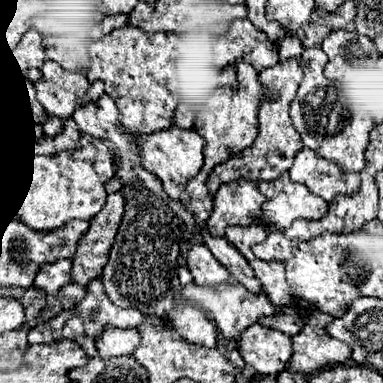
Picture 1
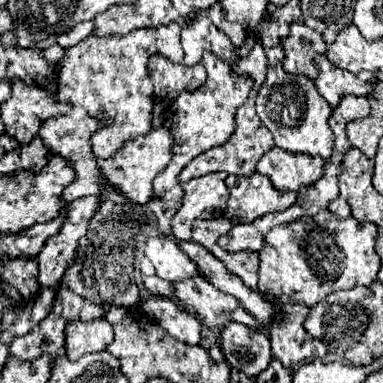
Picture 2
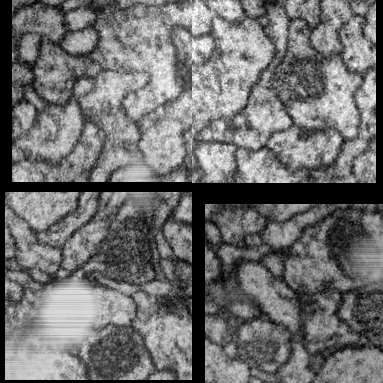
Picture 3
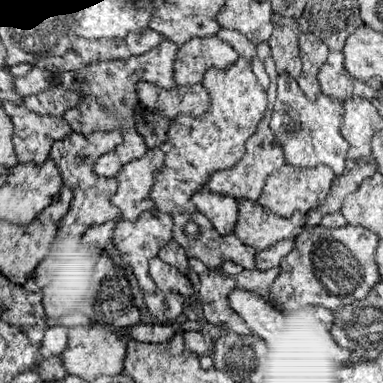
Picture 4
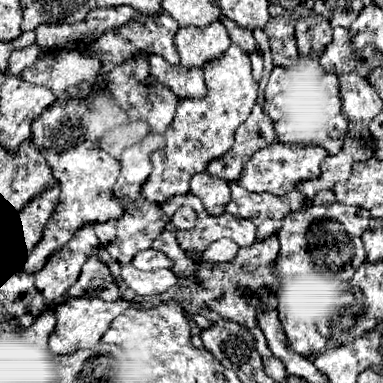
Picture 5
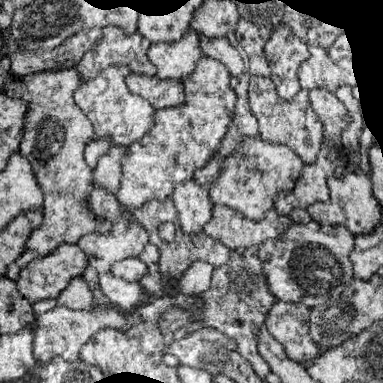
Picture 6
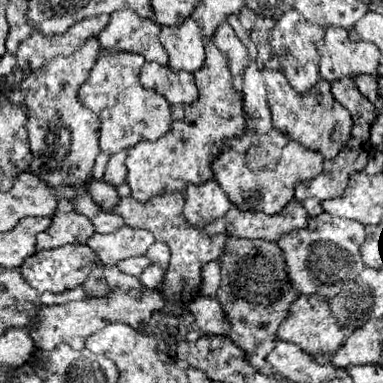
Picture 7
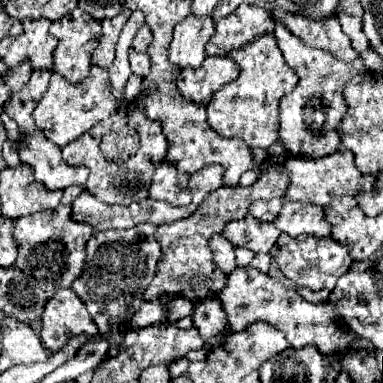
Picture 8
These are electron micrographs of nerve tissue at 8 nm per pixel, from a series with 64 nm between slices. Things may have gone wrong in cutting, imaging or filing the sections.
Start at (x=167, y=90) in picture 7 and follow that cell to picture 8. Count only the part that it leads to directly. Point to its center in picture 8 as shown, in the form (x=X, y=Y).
(x=200, y=84)

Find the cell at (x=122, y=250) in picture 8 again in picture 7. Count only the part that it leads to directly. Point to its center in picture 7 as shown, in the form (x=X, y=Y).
(x=254, y=290)

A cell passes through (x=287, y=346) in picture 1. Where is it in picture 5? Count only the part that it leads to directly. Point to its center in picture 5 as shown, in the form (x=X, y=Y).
(x=234, y=348)

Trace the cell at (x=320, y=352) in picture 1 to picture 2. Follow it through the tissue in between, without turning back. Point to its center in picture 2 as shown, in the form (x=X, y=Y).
(x=289, y=340)

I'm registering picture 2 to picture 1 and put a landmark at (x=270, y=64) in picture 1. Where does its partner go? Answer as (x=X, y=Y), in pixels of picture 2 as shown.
(x=233, y=64)

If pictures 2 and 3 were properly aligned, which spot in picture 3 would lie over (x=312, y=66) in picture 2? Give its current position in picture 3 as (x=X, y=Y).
(x=342, y=39)

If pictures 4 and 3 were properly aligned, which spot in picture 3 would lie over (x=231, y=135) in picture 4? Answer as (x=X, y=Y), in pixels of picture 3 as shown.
(x=237, y=88)

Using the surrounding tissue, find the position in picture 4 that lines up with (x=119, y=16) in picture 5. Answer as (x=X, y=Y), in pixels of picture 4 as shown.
(x=106, y=45)

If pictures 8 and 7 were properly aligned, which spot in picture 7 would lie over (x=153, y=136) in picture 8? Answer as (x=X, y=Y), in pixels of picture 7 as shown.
(x=225, y=150)

